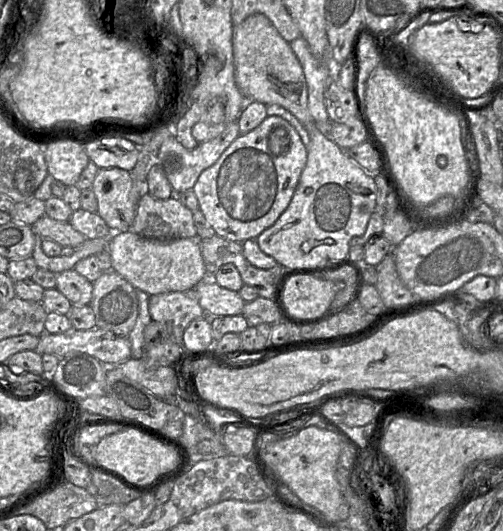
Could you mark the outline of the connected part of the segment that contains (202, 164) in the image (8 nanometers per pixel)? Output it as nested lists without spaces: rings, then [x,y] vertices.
[[[236,120],[216,138],[199,143],[193,150],[185,148],[175,136],[170,136],[159,149],[156,165],[163,168],[174,193],[193,190],[200,174],[215,164],[239,135]]]

